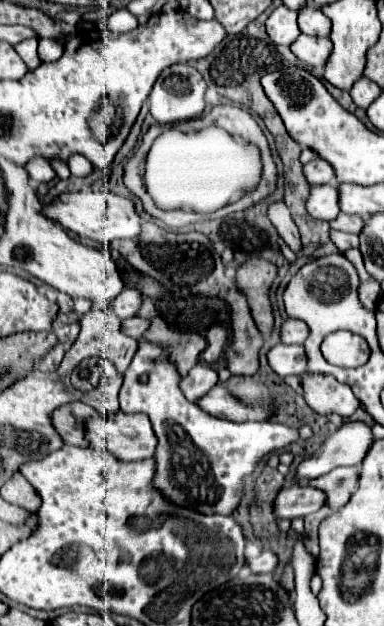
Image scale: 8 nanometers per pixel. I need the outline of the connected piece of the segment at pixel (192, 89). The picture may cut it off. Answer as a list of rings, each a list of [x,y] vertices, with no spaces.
[[[189,64],[169,66],[161,72],[161,76],[157,78],[157,82],[149,94],[151,116],[159,124],[173,124],[173,122],[197,118],[205,110],[205,90],[207,90],[207,84],[193,66],[189,66]]]

